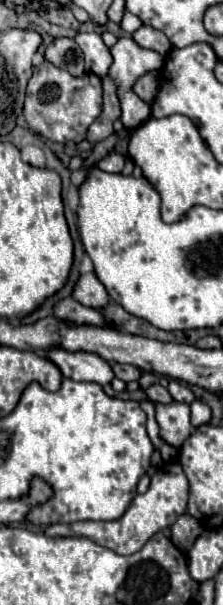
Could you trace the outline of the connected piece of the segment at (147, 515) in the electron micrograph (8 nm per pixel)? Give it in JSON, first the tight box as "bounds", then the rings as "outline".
{"bounds":[47,461,189,555],"outline":[[[177,461],[163,463],[153,473],[147,493],[135,495],[127,513],[121,519],[117,519],[117,521],[77,521],[77,523],[69,523],[69,525],[63,525],[63,523],[47,525],[47,535],[51,535],[51,537],[89,537],[95,543],[99,543],[107,549],[113,549],[119,555],[131,555],[131,553],[139,551],[151,539],[151,535],[169,527],[171,523],[175,523],[175,519],[179,515],[185,513],[187,491],[189,491],[189,485],[187,485],[187,477],[185,477],[181,465]]]}

